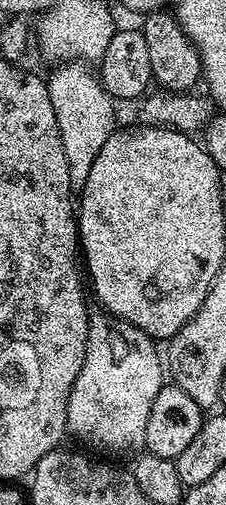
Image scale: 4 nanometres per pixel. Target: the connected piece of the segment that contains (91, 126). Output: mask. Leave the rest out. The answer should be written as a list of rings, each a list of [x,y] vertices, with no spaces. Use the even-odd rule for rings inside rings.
[[[79,62],[63,63],[55,66],[53,70],[54,72],[48,75],[46,88],[52,97],[52,109],[56,113],[56,125],[60,129],[60,141],[64,145],[64,157],[68,157],[70,186],[74,189],[80,189],[84,185],[84,181],[88,181],[88,172],[96,162],[96,157],[99,155],[104,141],[108,141],[110,134],[116,130],[116,122],[114,123],[116,103],[110,98],[110,94],[103,89],[102,80],[89,66]]]

